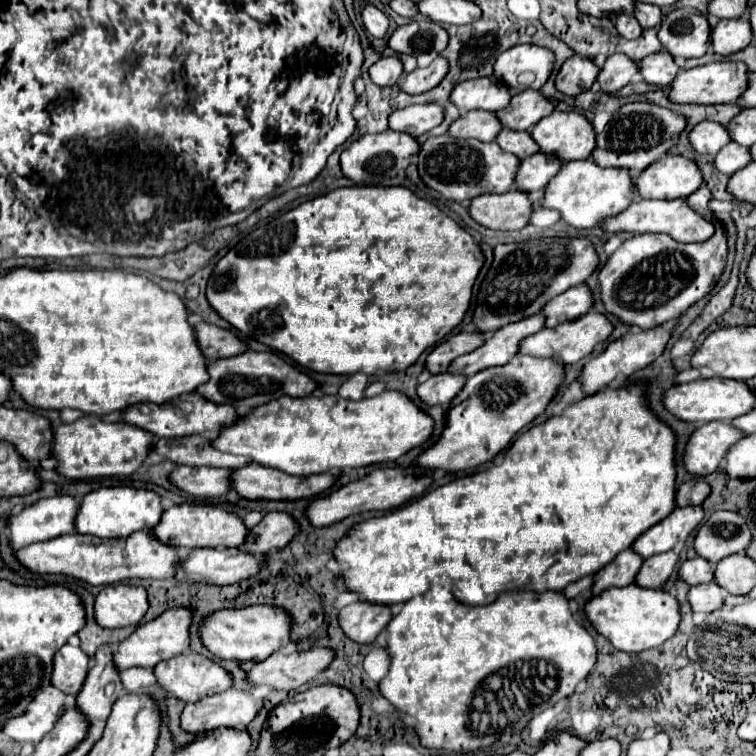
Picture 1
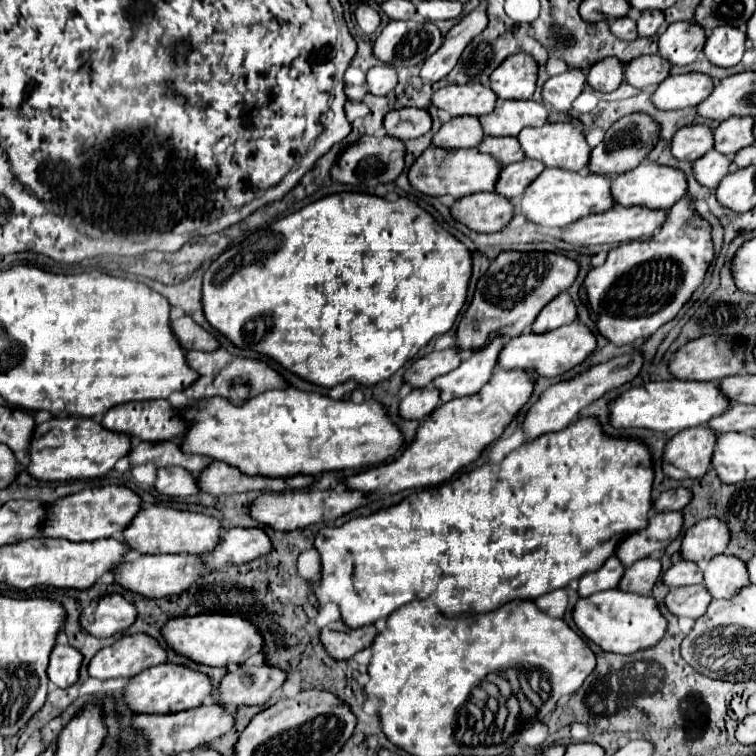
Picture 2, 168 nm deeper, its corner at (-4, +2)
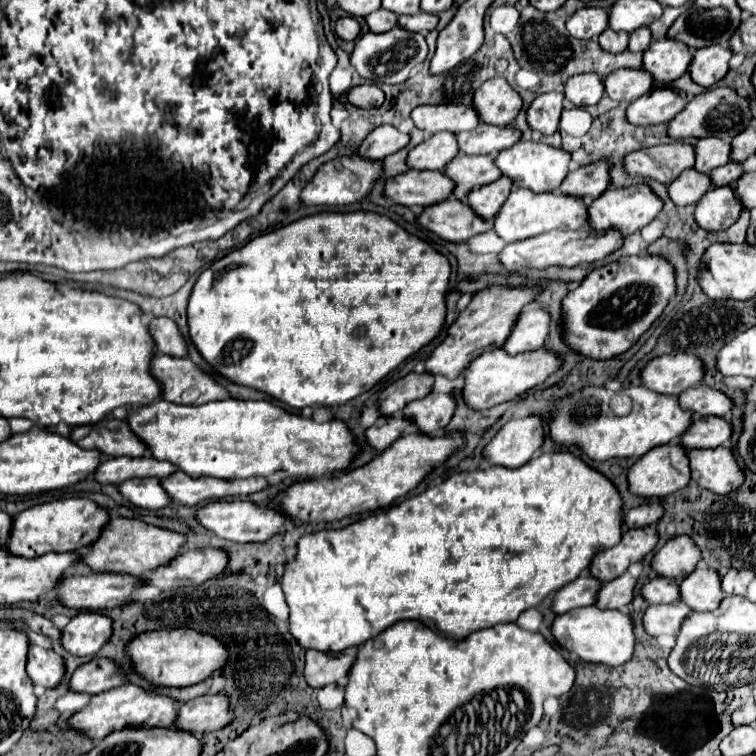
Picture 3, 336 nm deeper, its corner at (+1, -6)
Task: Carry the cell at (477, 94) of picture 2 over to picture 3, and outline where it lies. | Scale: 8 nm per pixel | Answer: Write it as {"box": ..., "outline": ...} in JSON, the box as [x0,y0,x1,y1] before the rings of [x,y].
{"box":[412,103,480,133],"outline":[[[438,103],[438,105],[420,105],[412,111],[412,121],[420,129],[428,129],[432,133],[438,131],[470,131],[480,123],[478,111],[470,105],[456,103]]]}

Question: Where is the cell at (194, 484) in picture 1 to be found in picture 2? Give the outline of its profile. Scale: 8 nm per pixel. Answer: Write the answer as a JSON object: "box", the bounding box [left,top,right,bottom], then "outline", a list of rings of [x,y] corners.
{"box":[155,467,199,497],"outline":[[[181,467],[157,469],[155,489],[157,489],[157,493],[169,495],[169,497],[189,497],[193,493],[199,493],[197,477],[189,471],[183,471]]]}

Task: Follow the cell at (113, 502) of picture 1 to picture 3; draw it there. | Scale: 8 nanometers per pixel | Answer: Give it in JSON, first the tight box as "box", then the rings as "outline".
{"box":[8,497,110,559],"outline":[[[70,497],[44,505],[34,505],[14,517],[12,539],[8,541],[8,547],[14,555],[28,559],[46,555],[50,551],[72,553],[82,547],[90,547],[102,535],[102,529],[108,525],[108,521],[110,521],[108,509],[84,497]]]}

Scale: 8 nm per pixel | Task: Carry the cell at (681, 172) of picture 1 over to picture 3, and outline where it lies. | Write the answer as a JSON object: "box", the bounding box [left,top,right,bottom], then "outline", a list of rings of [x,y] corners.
{"box":[588,183,664,235],"outline":[[[638,183],[630,187],[620,187],[620,189],[606,189],[590,207],[588,207],[588,223],[590,227],[602,231],[608,227],[620,229],[622,235],[630,235],[634,231],[640,231],[644,225],[648,225],[660,211],[664,203],[662,199],[652,191],[648,183]]]}

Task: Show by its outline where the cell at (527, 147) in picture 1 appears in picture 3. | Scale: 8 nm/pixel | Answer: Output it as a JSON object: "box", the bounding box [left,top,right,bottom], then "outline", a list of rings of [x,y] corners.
{"box":[444,153,502,199],"outline":[[[458,153],[444,169],[444,173],[456,181],[454,197],[464,199],[474,187],[492,183],[502,177],[494,163],[494,155],[466,155]]]}

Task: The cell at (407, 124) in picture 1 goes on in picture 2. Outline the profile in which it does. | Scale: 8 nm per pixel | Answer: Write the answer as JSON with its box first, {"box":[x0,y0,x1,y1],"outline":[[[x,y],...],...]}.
{"box":[383,107,431,141],"outline":[[[405,107],[405,109],[389,111],[383,119],[383,127],[389,137],[407,141],[425,135],[431,129],[431,117],[423,109]]]}

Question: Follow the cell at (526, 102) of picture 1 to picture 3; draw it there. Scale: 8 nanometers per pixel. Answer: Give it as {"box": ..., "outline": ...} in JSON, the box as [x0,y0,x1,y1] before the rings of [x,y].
{"box":[458,121,522,155],"outline":[[[482,121],[476,129],[458,133],[458,145],[460,145],[460,151],[468,155],[486,155],[486,153],[496,155],[502,149],[518,143],[520,137],[522,133],[514,125],[498,127]]]}

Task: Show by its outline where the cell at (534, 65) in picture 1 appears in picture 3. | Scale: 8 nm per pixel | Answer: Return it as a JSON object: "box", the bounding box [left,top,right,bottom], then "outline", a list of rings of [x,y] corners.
{"box":[472,77,522,125],"outline":[[[496,77],[476,89],[472,107],[484,123],[508,125],[520,113],[522,99],[504,77]]]}

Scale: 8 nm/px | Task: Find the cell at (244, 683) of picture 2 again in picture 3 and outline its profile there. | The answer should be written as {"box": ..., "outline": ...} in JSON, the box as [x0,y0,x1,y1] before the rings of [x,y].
{"box":[176,693,234,733],"outline":[[[222,693],[200,695],[188,703],[182,703],[176,719],[176,727],[192,733],[208,733],[232,723],[234,713],[230,697]]]}

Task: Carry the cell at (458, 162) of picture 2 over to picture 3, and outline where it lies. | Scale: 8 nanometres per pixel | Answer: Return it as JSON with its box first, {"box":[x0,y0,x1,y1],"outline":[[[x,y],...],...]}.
{"box":[386,169,454,207],"outline":[[[410,169],[386,181],[386,195],[400,205],[430,207],[446,201],[454,191],[454,181],[444,171]]]}

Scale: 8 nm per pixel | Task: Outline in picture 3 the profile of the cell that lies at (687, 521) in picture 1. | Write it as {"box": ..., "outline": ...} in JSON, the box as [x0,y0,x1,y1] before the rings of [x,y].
{"box":[590,525,658,581],"outline":[[[654,525],[626,529],[622,541],[612,547],[600,551],[590,565],[590,573],[600,581],[612,581],[622,575],[632,561],[640,561],[648,553],[652,553],[658,545],[658,531]]]}

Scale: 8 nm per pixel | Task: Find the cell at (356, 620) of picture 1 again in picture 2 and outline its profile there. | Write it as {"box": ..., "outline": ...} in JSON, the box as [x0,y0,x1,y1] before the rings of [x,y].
{"box":[319,621,377,661],"outline":[[[335,621],[321,629],[319,639],[321,639],[321,645],[325,647],[325,651],[333,659],[343,661],[343,659],[351,659],[357,651],[371,647],[375,635],[377,635],[375,625],[359,627],[357,631],[349,631],[341,621]]]}

